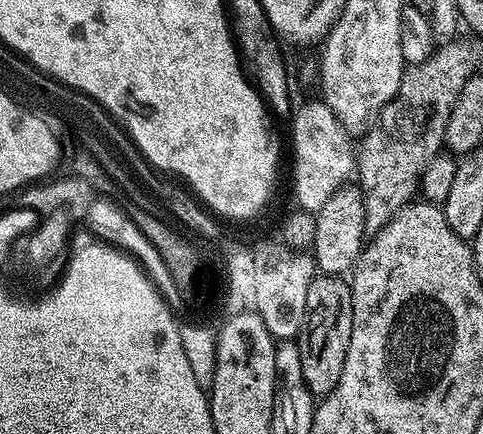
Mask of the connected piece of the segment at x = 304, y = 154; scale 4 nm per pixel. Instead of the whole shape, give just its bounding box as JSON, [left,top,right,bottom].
[291,99,353,211]

